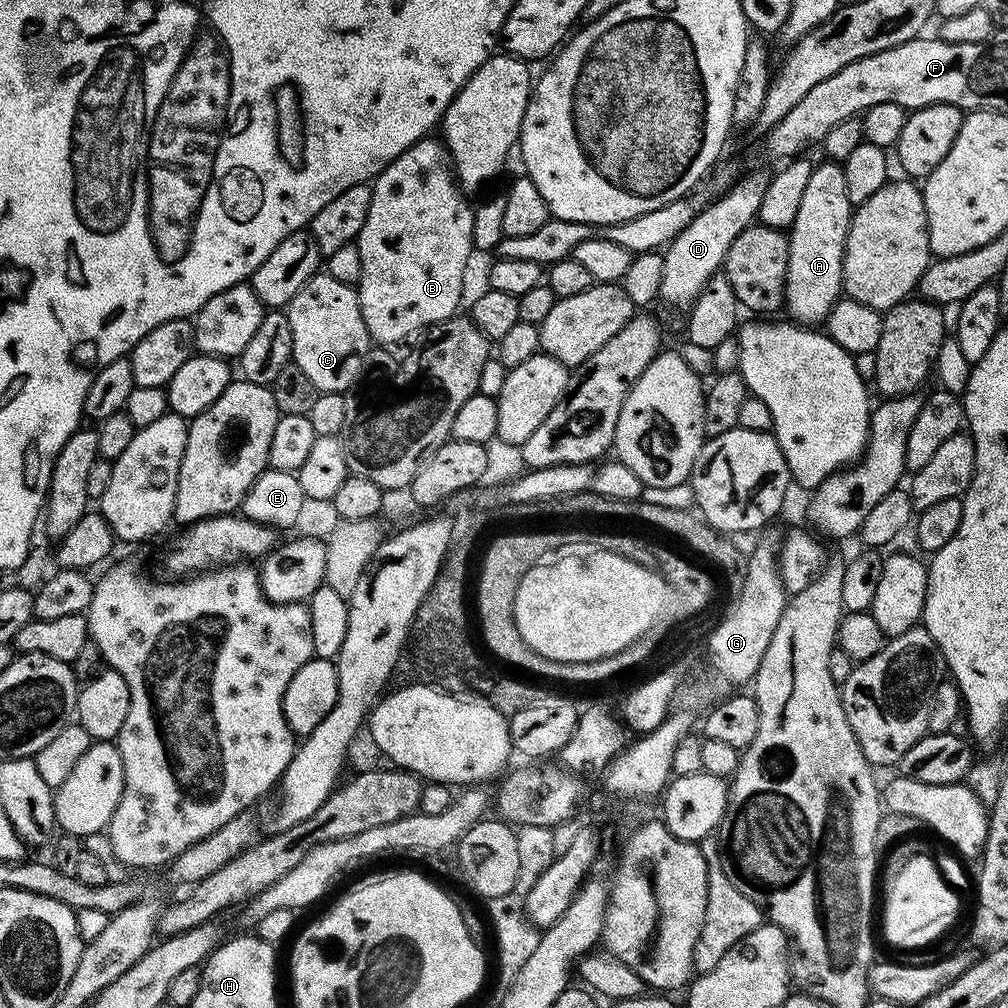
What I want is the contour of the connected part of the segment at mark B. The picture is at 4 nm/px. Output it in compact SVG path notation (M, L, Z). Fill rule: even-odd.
M425 138L410 145L401 156L394 158L381 170L372 184L373 212L366 214L366 226L362 226L360 231L360 309L369 337L380 346L407 341L413 334L427 330L432 324L457 315L459 308L456 307L464 292L464 271L468 268L468 255L474 252L474 218L471 214L456 216L460 212L456 199L462 195L462 189L448 165L450 157L443 143L439 139L432 139Z

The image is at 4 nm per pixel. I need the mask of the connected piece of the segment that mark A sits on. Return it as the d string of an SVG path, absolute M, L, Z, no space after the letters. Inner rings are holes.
M836 162L817 163L802 193L798 218L787 233L788 265L783 307L793 321L816 326L827 321L830 310L844 292L844 247L852 225L854 206L846 194L844 169Z

